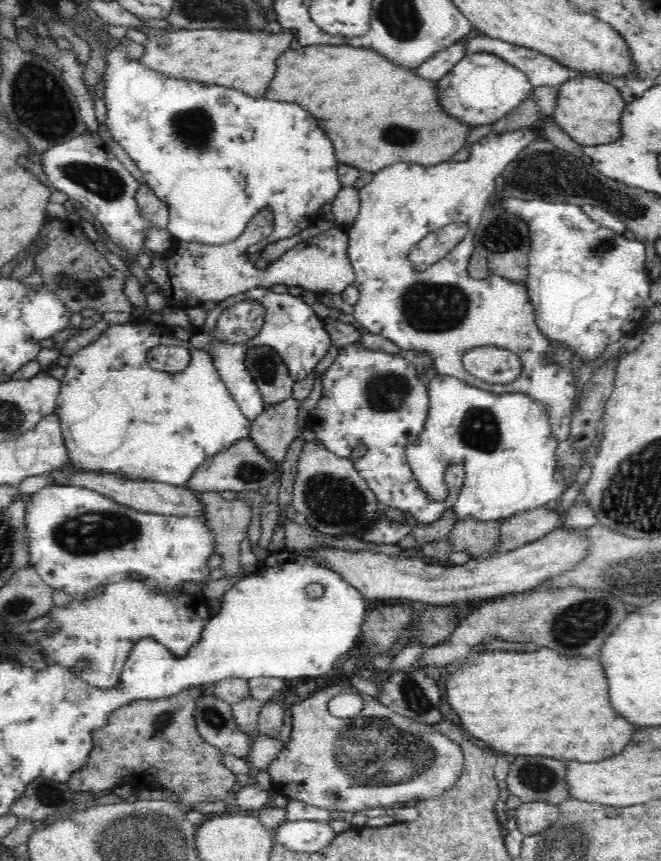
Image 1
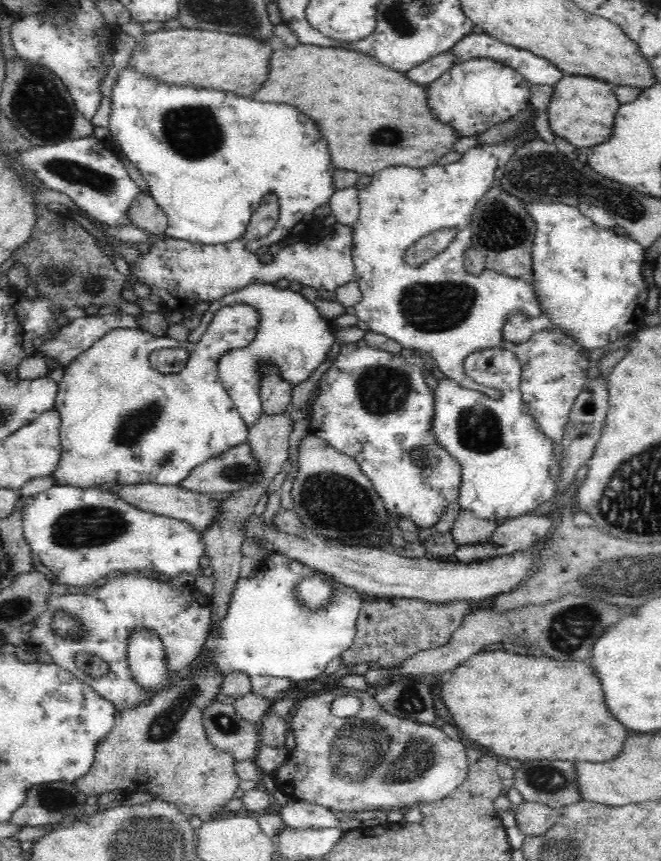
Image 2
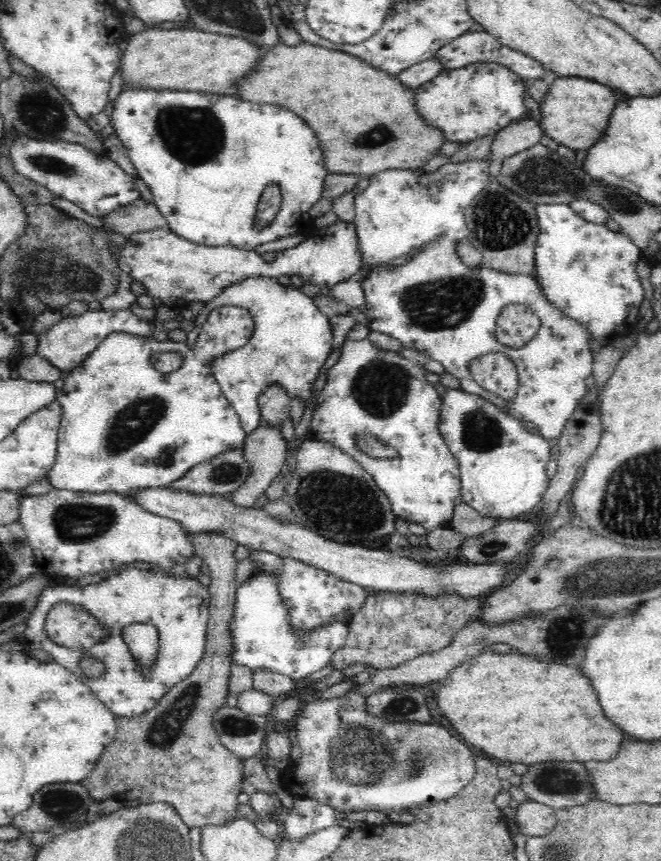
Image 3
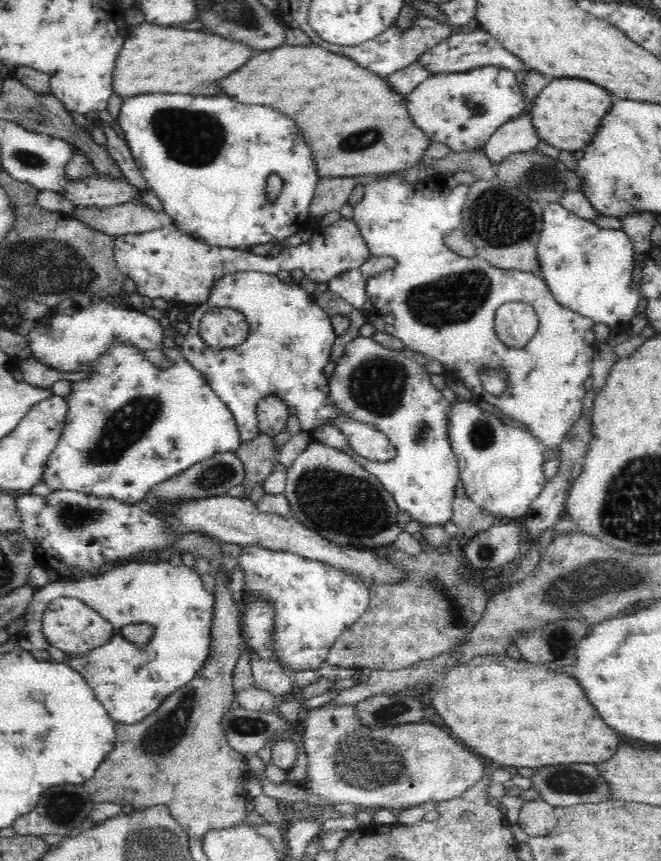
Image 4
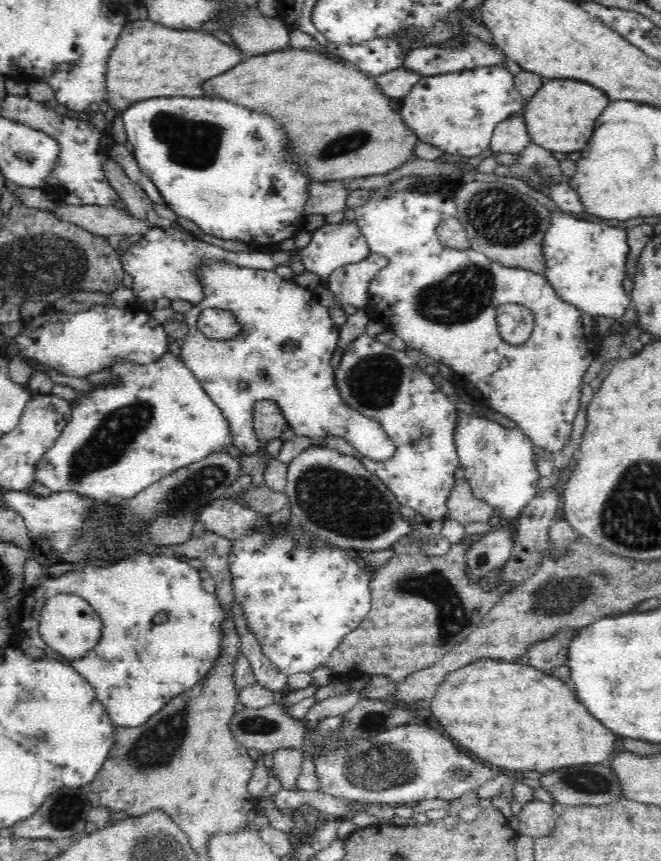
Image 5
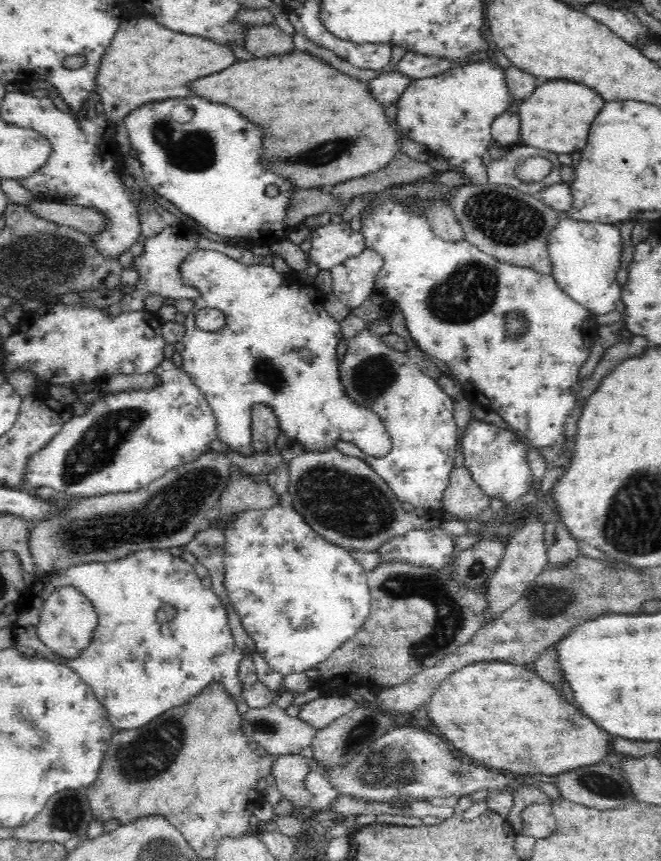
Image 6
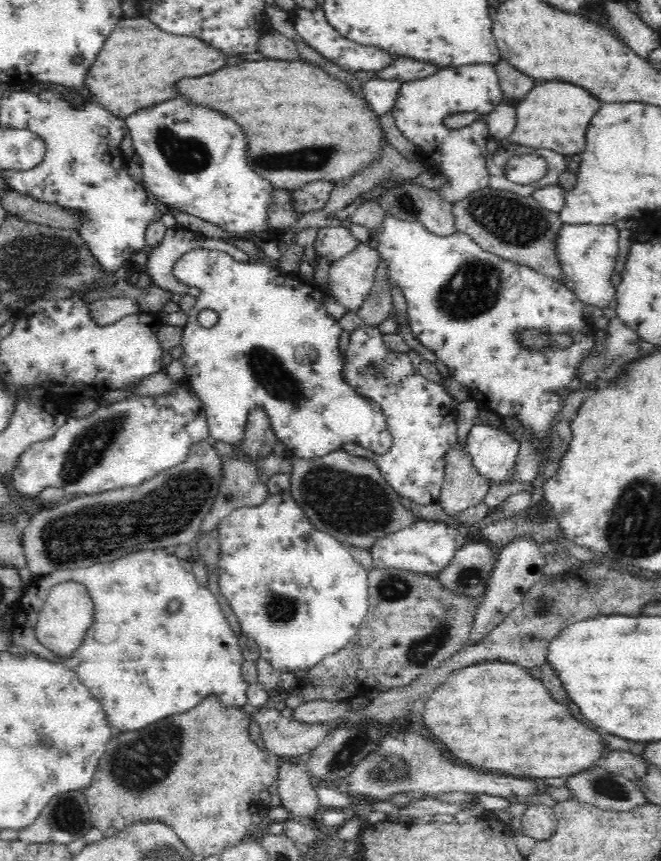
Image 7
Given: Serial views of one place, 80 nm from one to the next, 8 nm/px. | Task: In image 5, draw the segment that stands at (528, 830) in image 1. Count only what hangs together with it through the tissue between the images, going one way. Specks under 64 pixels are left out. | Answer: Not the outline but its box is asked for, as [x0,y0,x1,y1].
[517,800,556,838]

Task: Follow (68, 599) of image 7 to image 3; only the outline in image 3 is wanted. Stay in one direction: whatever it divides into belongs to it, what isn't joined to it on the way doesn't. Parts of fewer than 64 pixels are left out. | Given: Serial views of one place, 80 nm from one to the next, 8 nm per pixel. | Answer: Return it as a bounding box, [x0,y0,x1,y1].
[45,603,108,652]

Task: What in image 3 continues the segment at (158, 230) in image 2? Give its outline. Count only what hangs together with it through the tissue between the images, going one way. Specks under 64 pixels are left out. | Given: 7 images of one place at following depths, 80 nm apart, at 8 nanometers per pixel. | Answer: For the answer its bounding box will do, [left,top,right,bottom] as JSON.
[102,196,167,238]

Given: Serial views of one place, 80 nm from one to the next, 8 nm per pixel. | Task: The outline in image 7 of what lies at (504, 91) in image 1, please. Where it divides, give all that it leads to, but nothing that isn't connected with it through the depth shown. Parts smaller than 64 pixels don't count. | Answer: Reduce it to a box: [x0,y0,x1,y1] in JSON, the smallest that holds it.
[391,64,506,204]

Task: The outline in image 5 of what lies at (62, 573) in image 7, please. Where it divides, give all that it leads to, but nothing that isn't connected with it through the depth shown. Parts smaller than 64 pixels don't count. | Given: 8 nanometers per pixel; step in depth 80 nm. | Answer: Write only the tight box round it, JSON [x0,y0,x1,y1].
[15,553,225,726]

